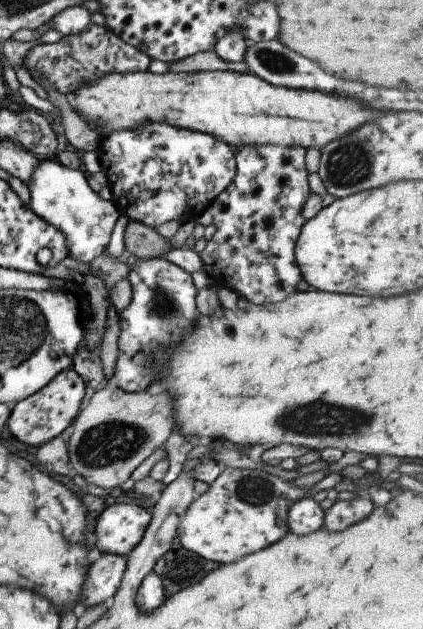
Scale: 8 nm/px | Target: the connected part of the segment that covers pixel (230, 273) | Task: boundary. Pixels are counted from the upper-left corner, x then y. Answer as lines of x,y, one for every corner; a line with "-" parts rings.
244,145
234,149
233,157
235,175
232,182
212,199
196,220
202,226
212,224
215,228
198,254
202,261
201,268
218,288
230,287
236,294
244,296
246,301
257,305
277,303
296,292
294,286
301,279
293,252
301,226
305,223
301,208
311,192
307,183
305,150
300,147

